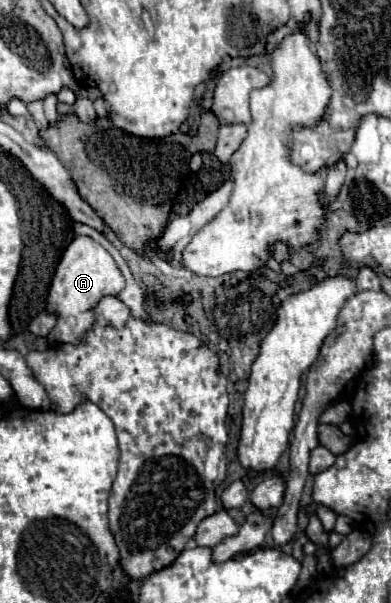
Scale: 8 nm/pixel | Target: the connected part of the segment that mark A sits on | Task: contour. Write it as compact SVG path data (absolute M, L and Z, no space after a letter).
M77 236L67 246L55 270L55 276L51 280L51 288L47 296L47 310L51 310L51 314L57 316L57 324L55 324L55 330L47 338L57 344L81 342L83 334L91 328L95 320L91 314L97 302L105 296L117 296L123 290L123 286L125 286L125 278L115 266L111 254L89 236Z

